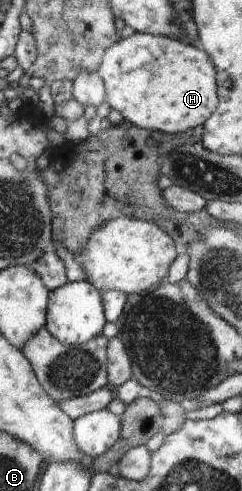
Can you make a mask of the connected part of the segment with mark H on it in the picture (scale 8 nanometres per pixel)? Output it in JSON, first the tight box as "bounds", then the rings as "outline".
{"bounds":[96,32,218,133],"outline":[[[135,32],[126,39],[121,38],[118,42],[115,42],[111,47],[108,47],[104,51],[100,66],[96,69],[96,72],[101,76],[104,83],[106,91],[105,102],[107,101],[111,108],[115,109],[115,111],[119,111],[124,119],[135,127],[145,128],[151,131],[164,131],[165,133],[185,133],[188,129],[202,126],[217,109],[218,95],[216,69],[213,62],[210,60],[209,55],[207,55],[207,53],[205,53],[201,48],[181,42],[179,39],[176,40],[167,36]]]}

